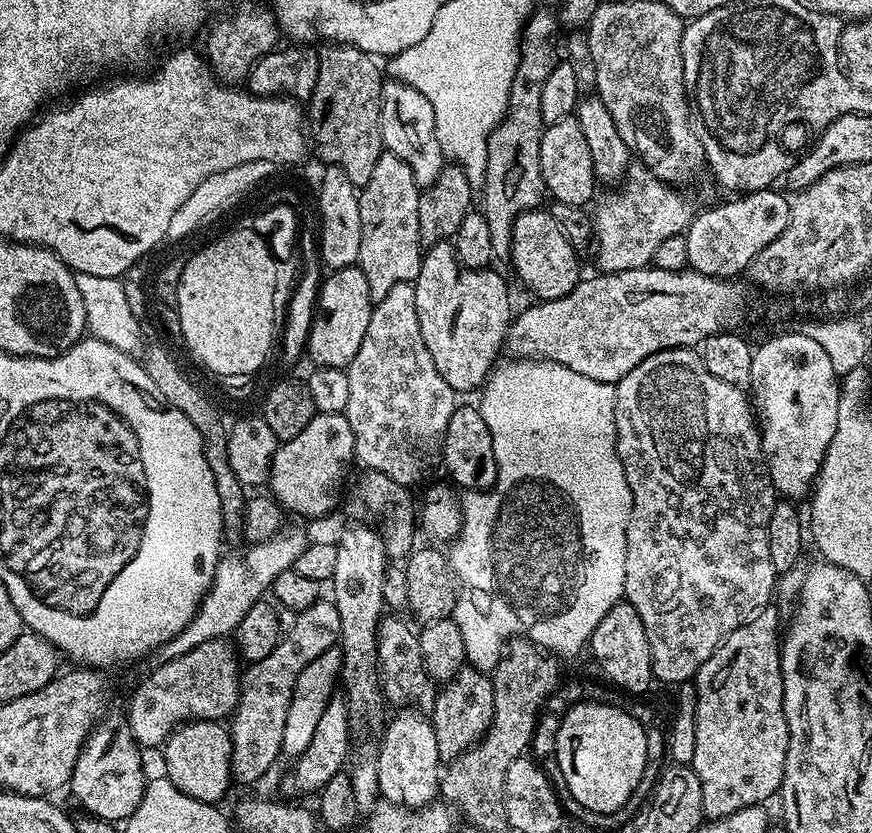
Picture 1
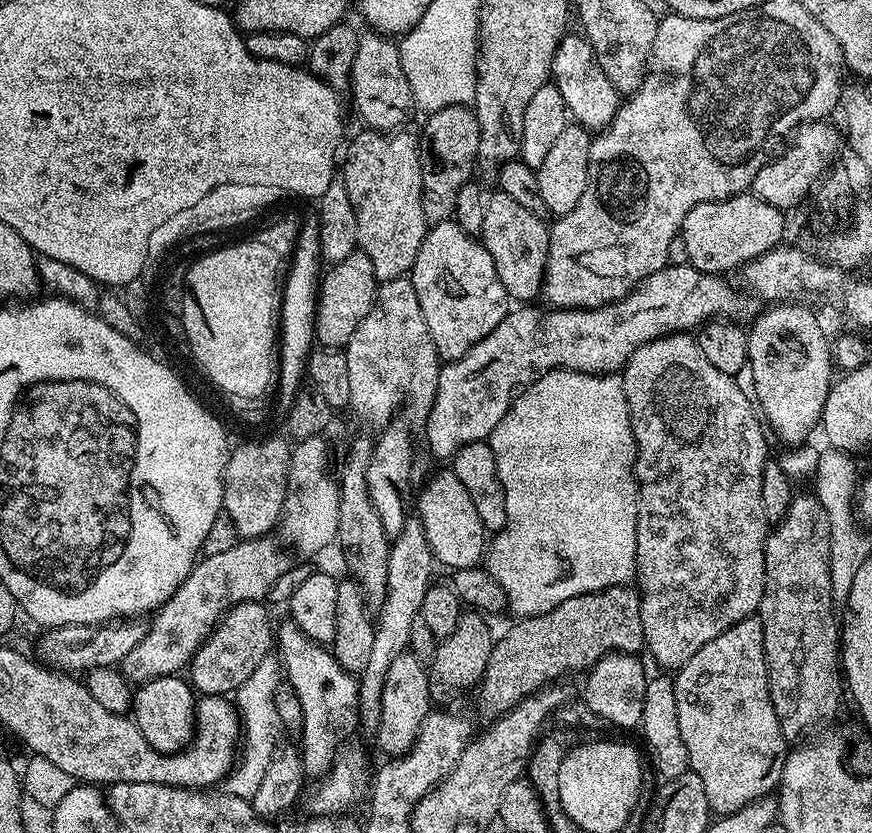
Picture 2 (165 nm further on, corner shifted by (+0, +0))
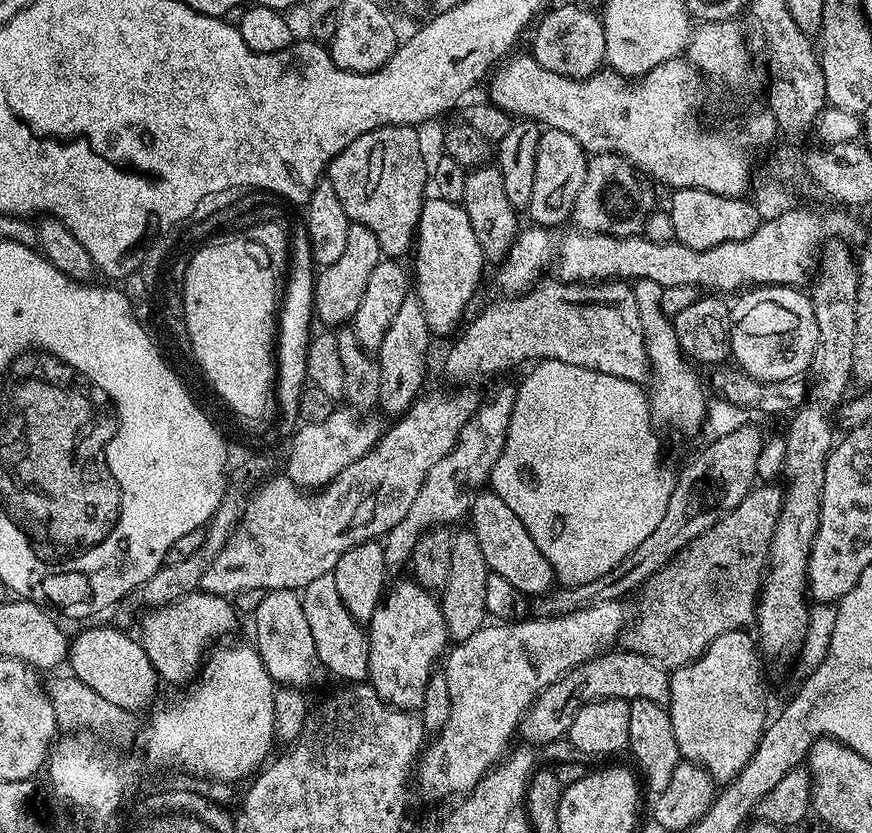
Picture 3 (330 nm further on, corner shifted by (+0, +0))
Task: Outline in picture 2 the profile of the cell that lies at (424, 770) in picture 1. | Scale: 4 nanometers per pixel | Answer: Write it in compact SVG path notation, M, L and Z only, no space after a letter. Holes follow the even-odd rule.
M411 654L394 658L394 666L386 674L386 686L382 686L382 714L380 725L374 729L376 744L385 752L385 757L395 758L409 752L416 744L434 701L428 689L426 668Z

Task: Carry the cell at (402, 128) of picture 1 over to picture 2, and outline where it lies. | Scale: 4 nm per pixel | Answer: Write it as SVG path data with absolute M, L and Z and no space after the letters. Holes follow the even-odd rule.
M375 30L365 33L360 36L358 50L354 54L350 93L352 92L352 100L356 103L357 114L368 123L365 125L369 129L392 130L403 125L400 123L404 116L414 112L410 82L406 82L406 74L402 71L397 41Z

